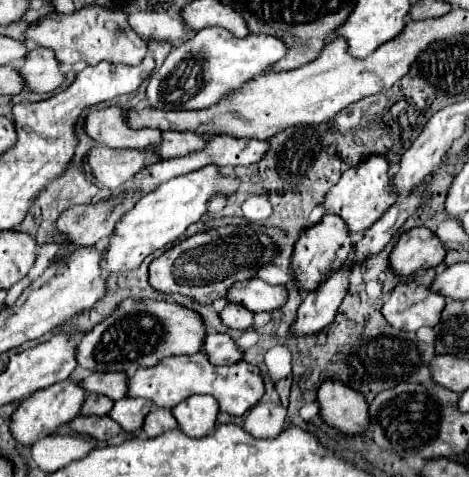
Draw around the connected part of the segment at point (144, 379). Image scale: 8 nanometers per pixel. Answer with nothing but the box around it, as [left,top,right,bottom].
[128,352,264,416]

